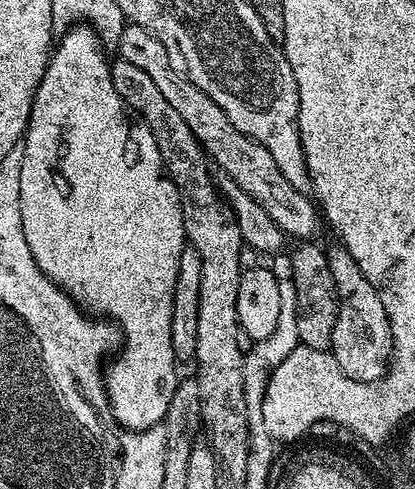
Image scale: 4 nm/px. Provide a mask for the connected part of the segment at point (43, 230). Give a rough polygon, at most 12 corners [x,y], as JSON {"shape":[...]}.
{"shape":[[60,36],[23,136],[27,249],[129,330],[122,428],[159,419],[181,195],[102,36]]}

